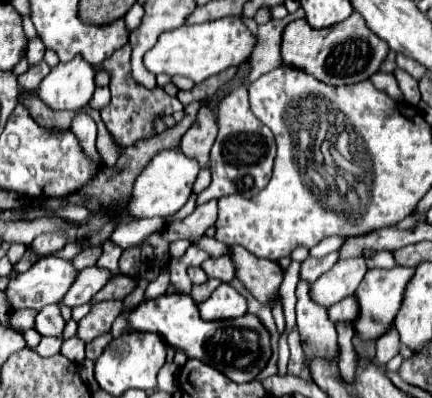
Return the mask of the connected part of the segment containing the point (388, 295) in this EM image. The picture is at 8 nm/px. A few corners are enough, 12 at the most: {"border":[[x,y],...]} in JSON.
{"border":[[415,268],[367,270],[355,292],[361,340],[391,328]]}

